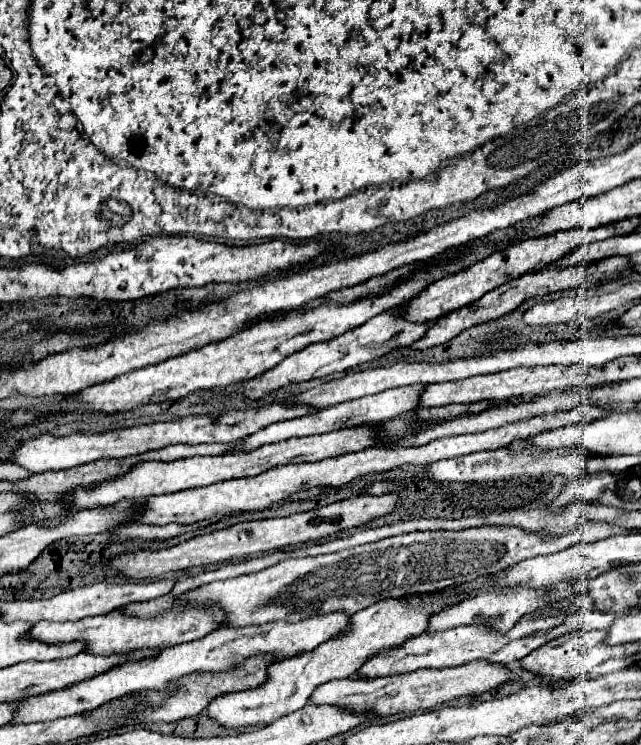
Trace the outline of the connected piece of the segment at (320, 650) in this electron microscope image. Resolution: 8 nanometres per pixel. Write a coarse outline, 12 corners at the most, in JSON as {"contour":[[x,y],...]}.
{"contour":[[379,600],[339,636],[267,668],[251,690],[217,696],[223,728],[267,726],[329,680],[427,630],[447,600]]}

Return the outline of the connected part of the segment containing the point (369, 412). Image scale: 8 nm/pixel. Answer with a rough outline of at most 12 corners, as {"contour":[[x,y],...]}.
{"contour":[[423,384],[391,388],[275,422],[231,452],[385,422],[417,406]]}

